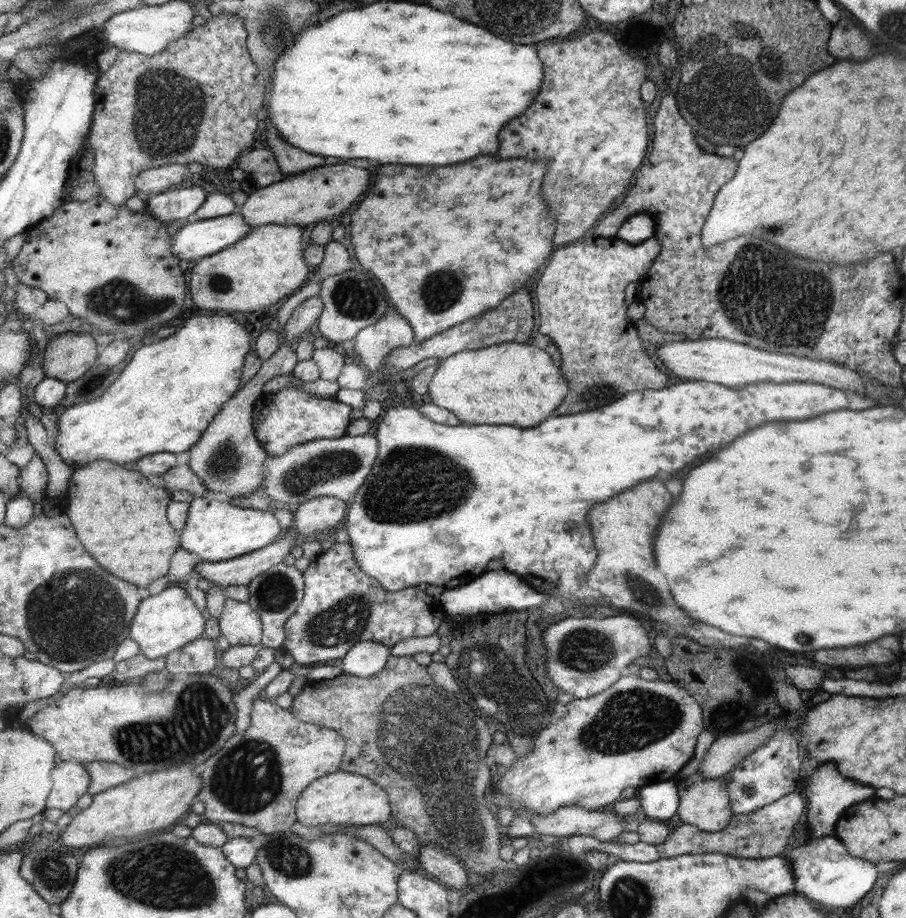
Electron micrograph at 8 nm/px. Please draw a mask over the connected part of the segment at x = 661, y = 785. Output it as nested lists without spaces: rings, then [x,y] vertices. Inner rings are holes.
[[[674,778],[638,787],[635,796],[638,796],[641,810],[650,820],[667,820],[675,814],[678,807],[678,792]]]

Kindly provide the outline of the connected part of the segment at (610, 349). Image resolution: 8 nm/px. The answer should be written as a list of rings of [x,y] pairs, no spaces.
[[[587,237],[577,244],[555,249],[549,262],[535,284],[535,302],[537,302],[538,333],[546,336],[559,351],[560,372],[568,383],[568,394],[553,415],[585,412],[599,406],[611,404],[621,394],[631,391],[653,390],[665,387],[667,376],[659,370],[651,359],[647,358],[639,346],[636,328],[625,318],[623,290],[631,282],[644,278],[652,260],[660,254],[660,241],[654,237],[639,244],[627,244],[623,240],[612,238]]]

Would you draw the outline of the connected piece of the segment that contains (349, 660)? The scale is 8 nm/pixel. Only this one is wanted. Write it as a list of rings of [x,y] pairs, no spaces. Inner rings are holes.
[[[370,641],[356,643],[348,653],[340,658],[343,673],[356,677],[368,677],[377,674],[390,655],[390,648]]]

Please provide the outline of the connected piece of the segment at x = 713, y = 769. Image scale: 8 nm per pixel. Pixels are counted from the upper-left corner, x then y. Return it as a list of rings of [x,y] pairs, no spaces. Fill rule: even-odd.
[[[769,721],[749,732],[715,738],[695,773],[704,779],[725,777],[729,770],[751,754],[766,738],[774,735],[776,724]]]

